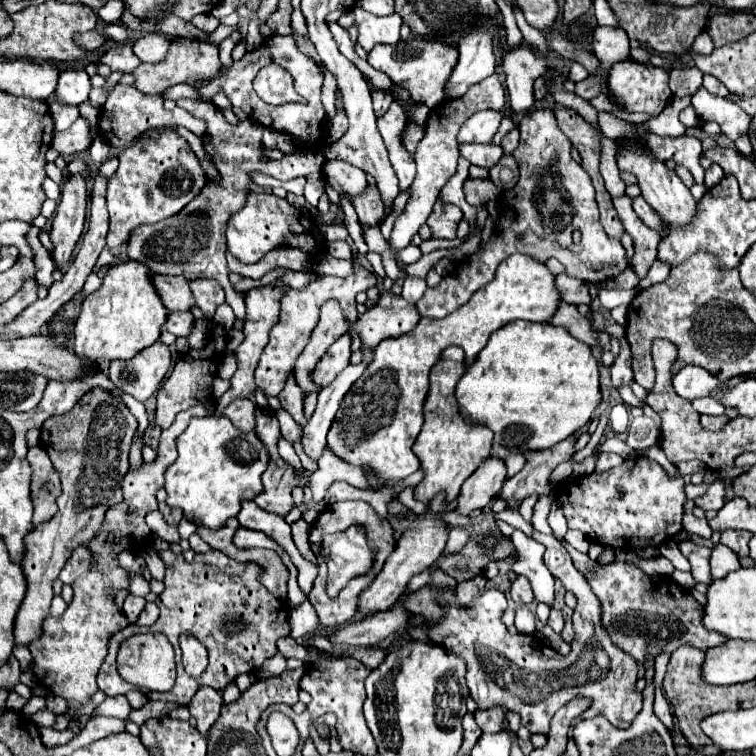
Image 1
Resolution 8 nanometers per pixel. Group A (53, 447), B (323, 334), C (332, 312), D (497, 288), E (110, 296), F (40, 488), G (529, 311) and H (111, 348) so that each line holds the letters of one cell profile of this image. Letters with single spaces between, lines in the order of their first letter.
A
B C
D G
E H
F

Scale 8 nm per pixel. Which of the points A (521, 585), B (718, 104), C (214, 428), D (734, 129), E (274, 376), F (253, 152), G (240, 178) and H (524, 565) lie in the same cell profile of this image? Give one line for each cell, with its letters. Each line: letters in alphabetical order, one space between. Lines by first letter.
A
B D
C
E
F G
H

